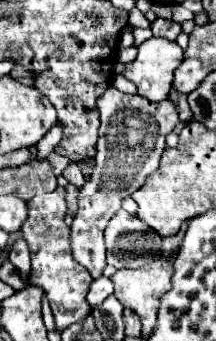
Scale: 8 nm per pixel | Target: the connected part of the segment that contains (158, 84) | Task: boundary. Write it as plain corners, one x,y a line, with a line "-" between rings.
150,38
146,42
142,42
138,46
138,56
134,62
130,64
114,64
114,72
128,78
140,96
152,100
152,102
162,102
168,98
170,94
170,84
174,78
174,70
180,66
180,62
184,60
184,52
176,42
164,40
164,38

